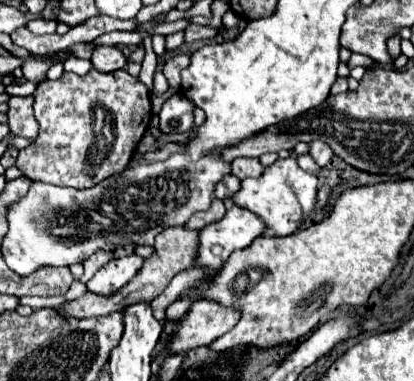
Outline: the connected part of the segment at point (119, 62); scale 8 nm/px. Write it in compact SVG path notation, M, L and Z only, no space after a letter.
M101 45L101 47L93 49L91 63L93 63L95 69L99 69L103 73L109 73L109 71L115 71L115 69L123 69L127 65L127 59L117 47Z

